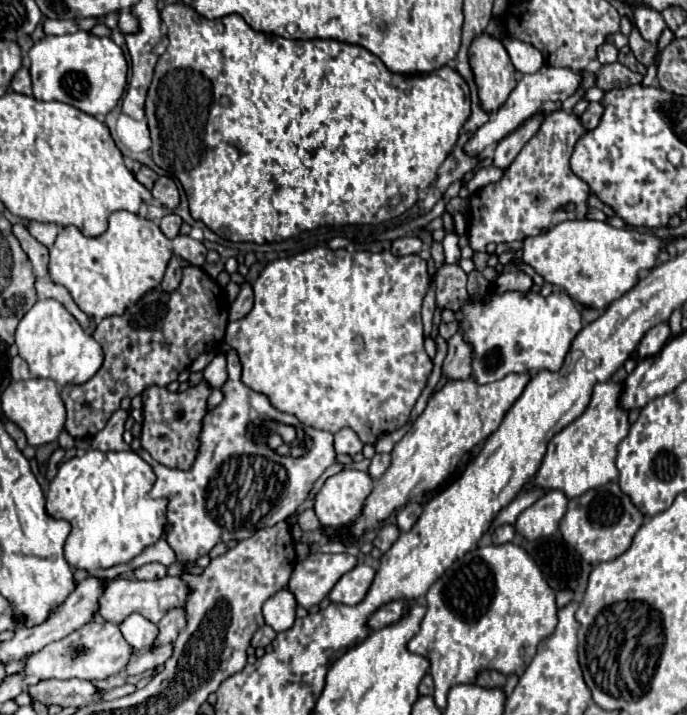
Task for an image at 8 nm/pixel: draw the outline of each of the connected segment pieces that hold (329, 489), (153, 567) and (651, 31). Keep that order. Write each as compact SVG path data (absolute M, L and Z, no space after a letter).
M342 470L330 476L316 496L314 512L322 526L338 528L350 524L364 510L364 500L374 488L368 472Z
M152 562L152 564L144 564L144 566L136 568L134 578L138 578L138 580L158 580L158 578L164 578L166 572L168 572L168 568L164 564Z
M646 4L632 6L632 14L634 14L634 24L640 30L642 38L648 42L658 42L662 30L666 28L662 14L658 10L646 6Z

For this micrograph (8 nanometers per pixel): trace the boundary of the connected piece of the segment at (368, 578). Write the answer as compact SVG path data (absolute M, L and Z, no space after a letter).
M358 564L356 568L346 572L336 582L336 586L330 592L330 600L342 602L342 604L348 604L348 606L362 602L372 580L374 580L374 574L376 574L376 570L370 564Z

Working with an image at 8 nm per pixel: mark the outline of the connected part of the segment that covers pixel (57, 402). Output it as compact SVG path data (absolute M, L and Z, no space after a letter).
M30 378L30 380L20 380L20 382L10 384L2 394L2 410L4 410L6 418L16 422L24 430L30 446L54 442L58 438L58 434L64 430L66 408L60 398L60 392L52 380Z

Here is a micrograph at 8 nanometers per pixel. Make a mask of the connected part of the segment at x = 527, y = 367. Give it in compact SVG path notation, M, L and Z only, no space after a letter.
M490 288L488 296L480 304L472 304L468 300L462 308L462 314L460 328L476 350L472 376L480 384L500 380L510 372L534 374L544 368L558 372L572 340L582 330L580 308L564 290L548 296L540 296L536 292L506 292L498 296L494 294L494 288Z

